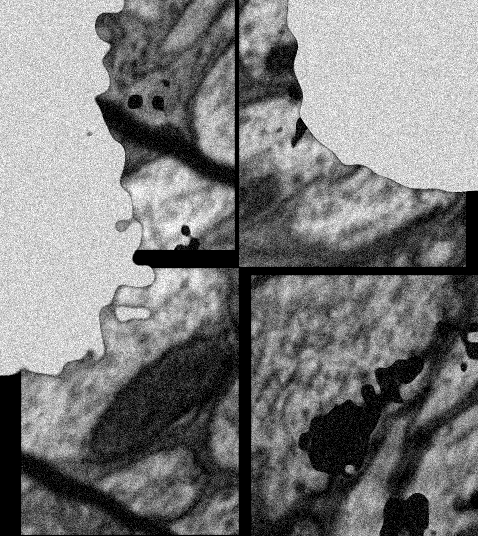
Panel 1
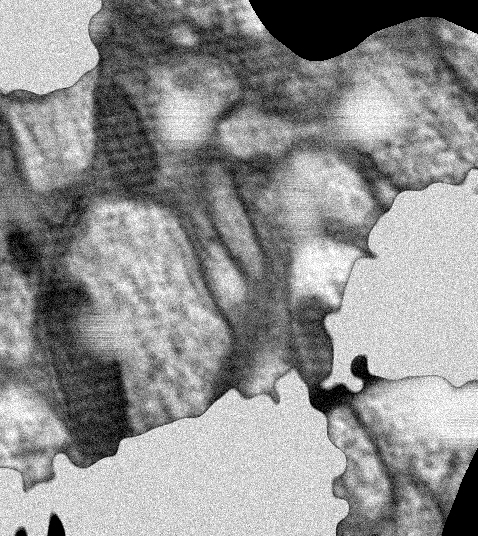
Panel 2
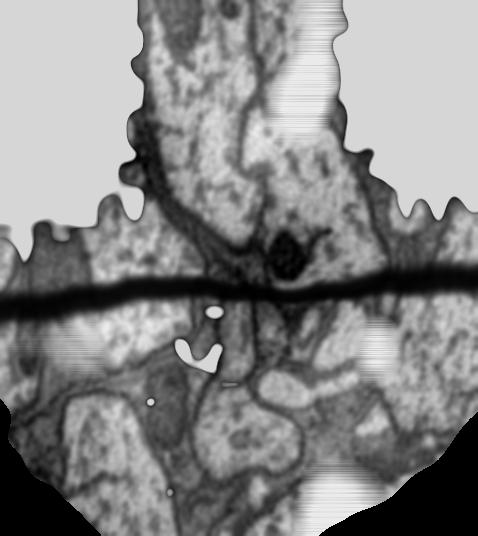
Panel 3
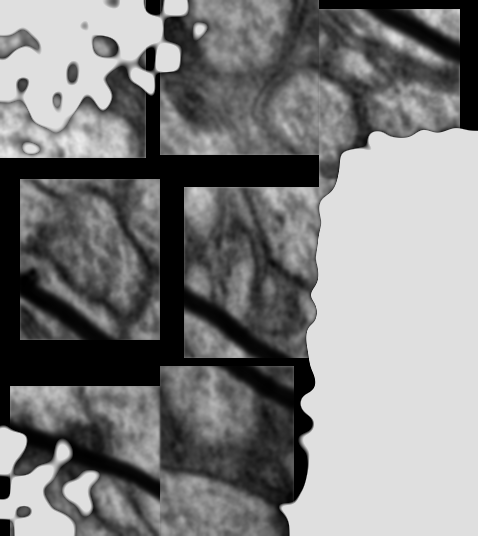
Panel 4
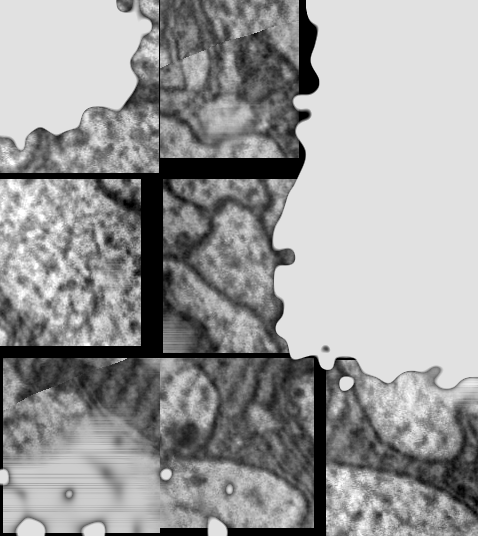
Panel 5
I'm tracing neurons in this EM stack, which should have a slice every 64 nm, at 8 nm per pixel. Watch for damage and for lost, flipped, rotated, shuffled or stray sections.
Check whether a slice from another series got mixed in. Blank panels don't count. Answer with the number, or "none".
none

